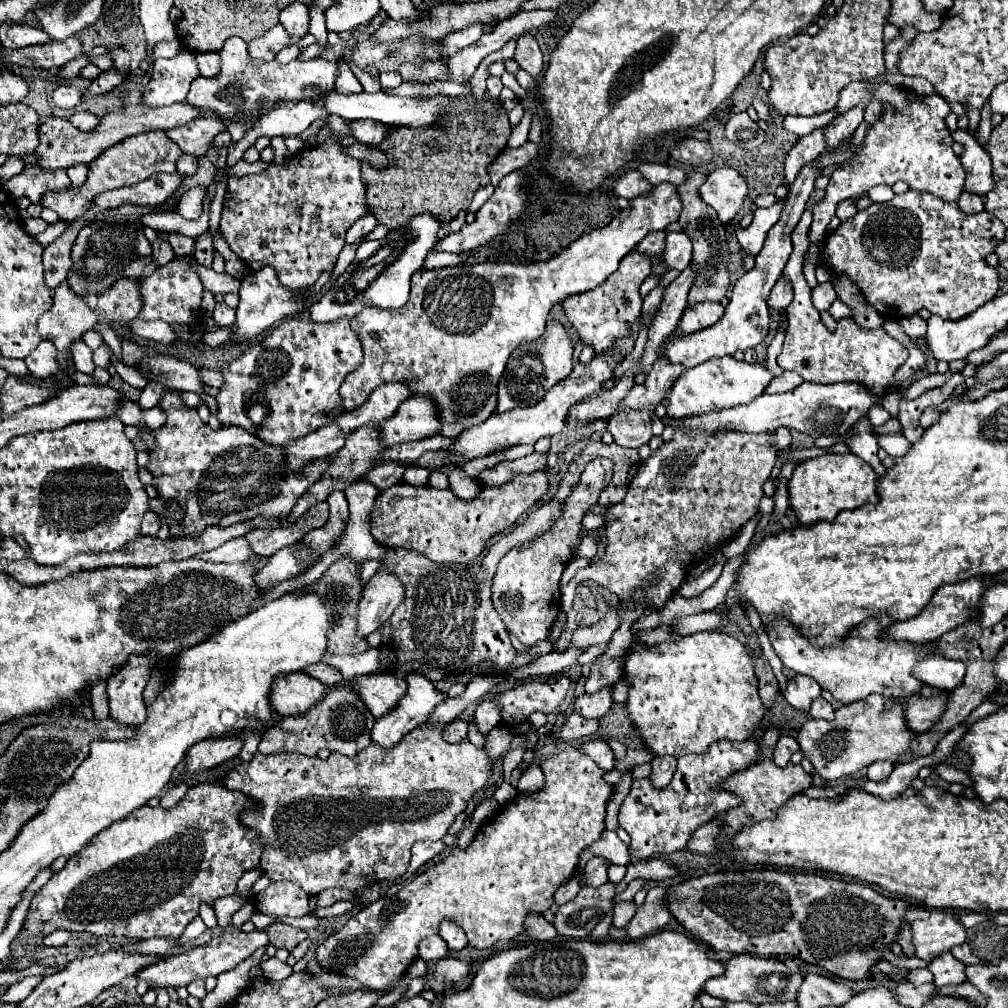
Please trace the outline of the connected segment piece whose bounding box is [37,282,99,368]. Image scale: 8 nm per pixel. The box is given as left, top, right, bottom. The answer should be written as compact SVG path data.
M67 282L55 288L53 306L47 310L37 328L41 338L53 342L59 348L59 364L67 368L71 362L65 360L65 348L71 346L73 340L81 338L83 332L95 328L99 316L87 296L77 296Z

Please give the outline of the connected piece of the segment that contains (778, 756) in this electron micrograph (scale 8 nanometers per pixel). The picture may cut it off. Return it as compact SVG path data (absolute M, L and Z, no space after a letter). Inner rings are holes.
M783 734L783 736L777 740L777 744L775 744L773 762L775 762L777 766L785 768L785 766L787 766L787 762L789 762L789 758L791 758L791 754L793 754L793 752L797 752L797 750L799 750L797 740L795 740L795 738L791 738L791 736L785 736L785 734Z

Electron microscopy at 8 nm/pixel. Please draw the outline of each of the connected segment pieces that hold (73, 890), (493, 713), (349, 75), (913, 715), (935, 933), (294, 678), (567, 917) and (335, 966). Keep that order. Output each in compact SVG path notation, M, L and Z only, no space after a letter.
M203 782L203 784L197 784L197 786L189 788L189 792L183 796L183 800L177 806L173 806L171 810L165 810L161 806L157 806L157 808L151 808L151 806L139 808L137 812L129 814L123 822L117 822L117 824L113 824L113 828L107 828L105 832L95 836L93 842L85 848L85 852L81 852L79 856L69 858L65 868L51 876L51 880L31 900L29 914L27 914L25 924L23 924L23 934L45 938L53 930L77 930L77 932L91 932L91 934L97 934L97 936L115 936L117 934L117 936L129 936L129 938L139 938L139 940L149 940L149 938L155 938L155 936L157 938L175 938L175 936L179 936L185 930L185 926L197 916L197 912L199 912L197 908L203 902L213 904L221 896L231 896L235 892L235 888L237 888L239 878L247 870L253 870L259 864L261 850L263 850L261 840L259 840L257 834L253 834L249 828L245 828L241 824L241 820L239 820L241 812L245 812L249 806L251 806L251 802L249 802L249 798L245 794L231 792L219 782Z
M489 700L479 702L475 714L473 714L473 722L477 726L477 730L481 734L487 734L489 730L493 730L495 726L499 726L501 722L501 710L497 710L497 706Z
M341 57L338 58L339 71L341 71L335 82L335 89L342 94L358 94L363 88L350 68Z
M911 696L903 708L907 728L911 728L917 734L927 732L943 714L945 704L947 704L947 696L935 696L935 698Z
M931 912L927 920L915 920L911 924L915 956L929 962L953 946L965 942L965 928L955 914Z
M293 672L289 676L277 676L269 700L273 700L273 710L281 716L295 716L311 710L323 694L325 686L319 680L303 672Z
M607 882L601 888L585 886L571 902L559 906L553 926L561 936L587 938L599 920L611 912L615 896L617 888L613 882Z
M567 748L541 764L545 784L537 794L517 794L509 804L501 806L479 828L467 850L453 848L443 860L415 876L391 898L379 898L373 904L361 908L347 924L333 936L329 936L319 948L317 958L325 968L347 974L361 980L363 986L383 992L393 980L403 976L409 964L417 958L417 946L425 936L439 932L443 918L455 920L467 934L469 946L491 948L499 940L513 940L525 930L525 918L529 914L545 914L553 904L553 894L565 884L577 868L579 852L593 844L605 830L605 806L613 792L613 786L605 782L605 770L601 770L585 752Z

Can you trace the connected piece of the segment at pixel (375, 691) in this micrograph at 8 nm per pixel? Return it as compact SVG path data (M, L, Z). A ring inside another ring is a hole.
M371 674L351 680L343 678L341 684L351 686L351 690L357 692L359 700L375 718L381 718L383 714L393 710L401 696L407 692L407 682L393 674Z

